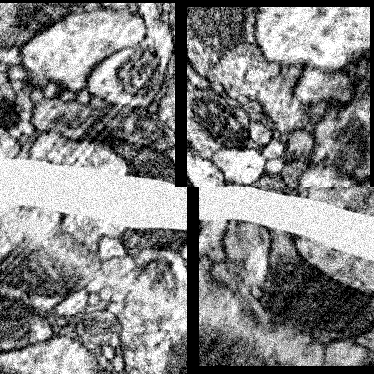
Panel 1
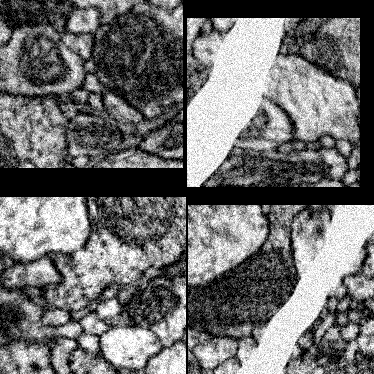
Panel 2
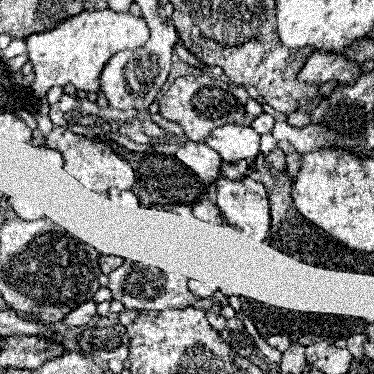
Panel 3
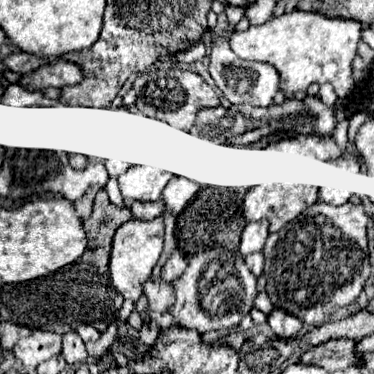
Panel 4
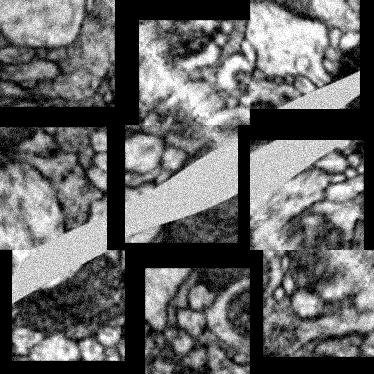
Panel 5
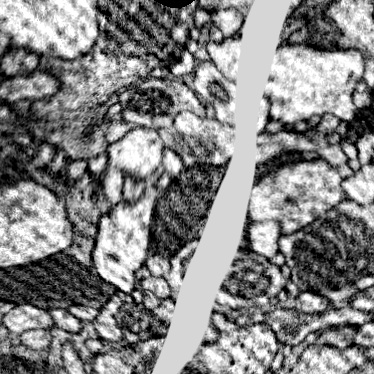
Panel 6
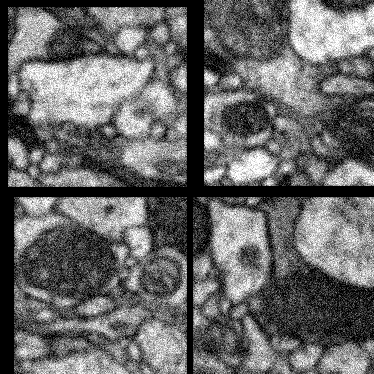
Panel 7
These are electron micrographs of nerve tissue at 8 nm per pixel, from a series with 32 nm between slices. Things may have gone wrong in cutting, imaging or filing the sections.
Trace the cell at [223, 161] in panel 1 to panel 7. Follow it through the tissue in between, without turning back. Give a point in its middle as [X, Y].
[251, 166]

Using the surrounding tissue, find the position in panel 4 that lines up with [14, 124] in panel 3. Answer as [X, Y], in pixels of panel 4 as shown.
[370, 130]

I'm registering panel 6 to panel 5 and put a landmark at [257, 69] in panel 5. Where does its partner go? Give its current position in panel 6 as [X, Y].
[275, 119]

